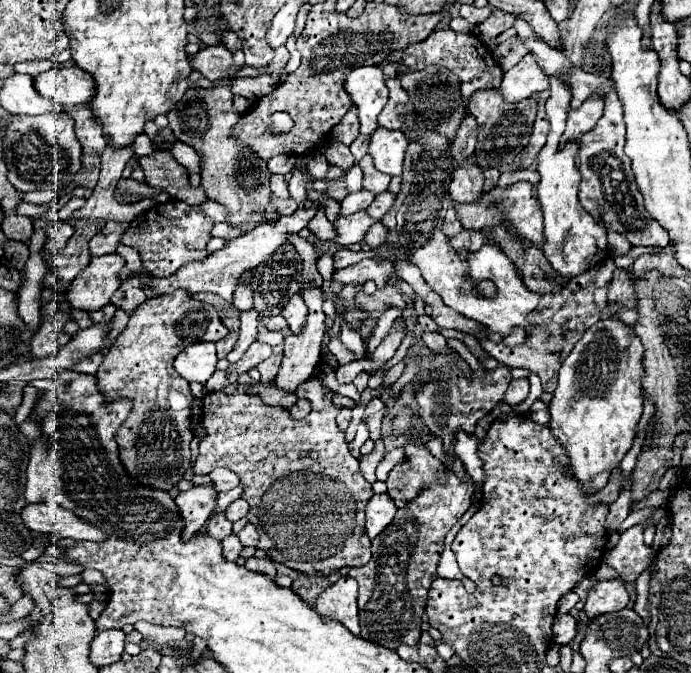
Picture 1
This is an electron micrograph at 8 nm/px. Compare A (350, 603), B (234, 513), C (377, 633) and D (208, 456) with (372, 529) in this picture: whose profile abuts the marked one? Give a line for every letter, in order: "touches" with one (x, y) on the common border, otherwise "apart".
A: apart
B: apart
C: touches (386, 525)
D: touches (365, 519)

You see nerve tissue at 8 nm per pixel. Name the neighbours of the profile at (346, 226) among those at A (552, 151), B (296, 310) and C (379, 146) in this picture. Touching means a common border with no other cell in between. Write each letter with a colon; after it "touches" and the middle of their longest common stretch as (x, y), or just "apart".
A: apart
B: apart
C: apart

